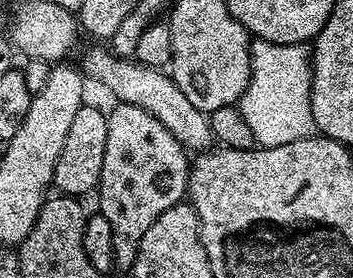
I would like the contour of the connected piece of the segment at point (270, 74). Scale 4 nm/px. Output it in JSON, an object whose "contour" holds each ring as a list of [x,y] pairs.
{"contour":[[[252,39],[251,77],[237,107],[260,148],[285,146],[316,135],[311,105],[311,52],[302,44]]]}

